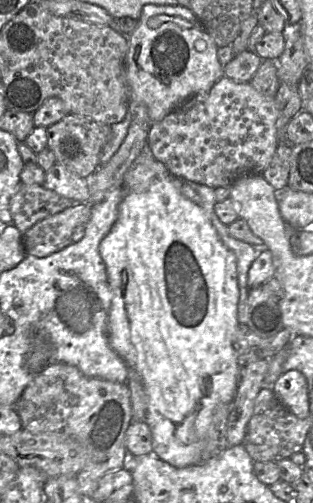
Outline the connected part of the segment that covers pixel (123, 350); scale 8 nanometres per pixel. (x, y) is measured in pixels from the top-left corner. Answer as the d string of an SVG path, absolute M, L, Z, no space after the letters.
M149 151L147 156L141 153L124 177L122 188L125 194L119 205L118 217L110 232L101 241L99 253L106 266L108 284L112 291L108 313L109 342L129 368L133 368L142 379L148 398L145 422L152 432L153 454L176 468L185 468L200 463L202 438L207 432L215 409L219 405L231 405L237 393L242 370L237 359L236 344L239 288L233 252L222 243L202 207L182 196L172 184L172 178L176 177L173 177L165 165L157 161Z

